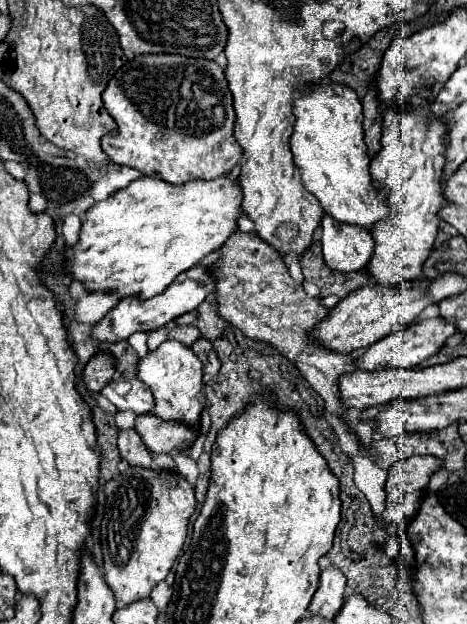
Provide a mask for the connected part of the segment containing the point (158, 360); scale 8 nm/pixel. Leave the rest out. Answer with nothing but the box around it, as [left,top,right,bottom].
[136,341,202,425]

